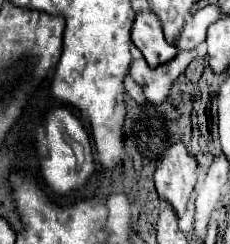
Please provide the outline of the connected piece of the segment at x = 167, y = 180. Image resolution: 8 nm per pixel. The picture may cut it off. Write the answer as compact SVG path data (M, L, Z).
M177 140L171 144L155 170L155 188L175 212L181 216L197 182L197 162L189 156L185 144Z

